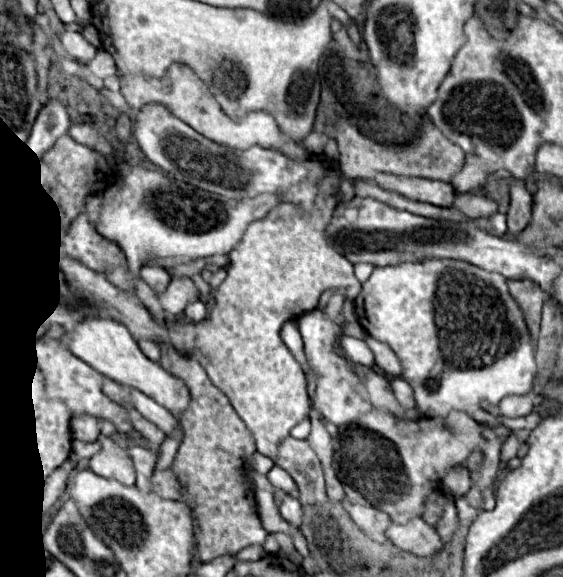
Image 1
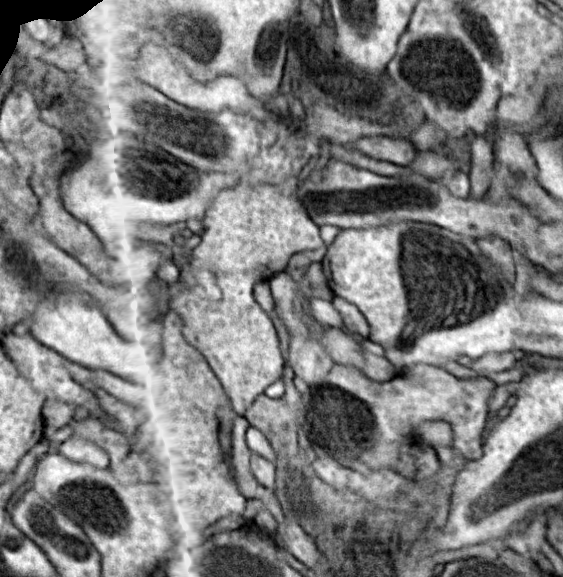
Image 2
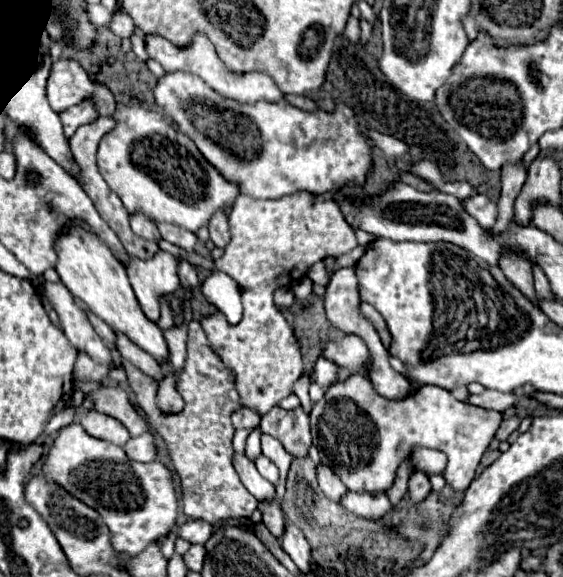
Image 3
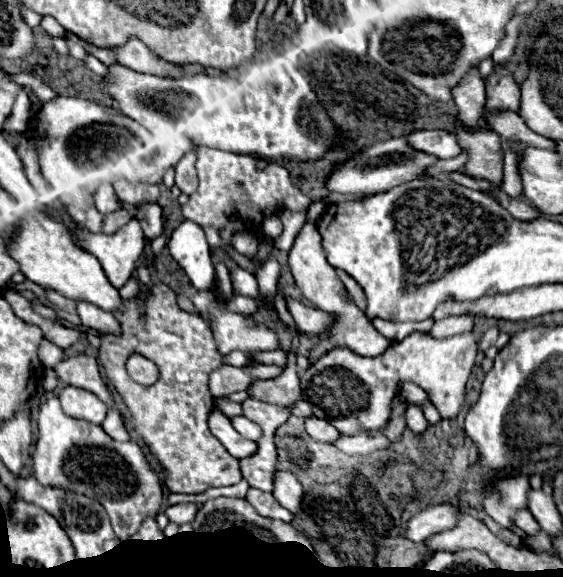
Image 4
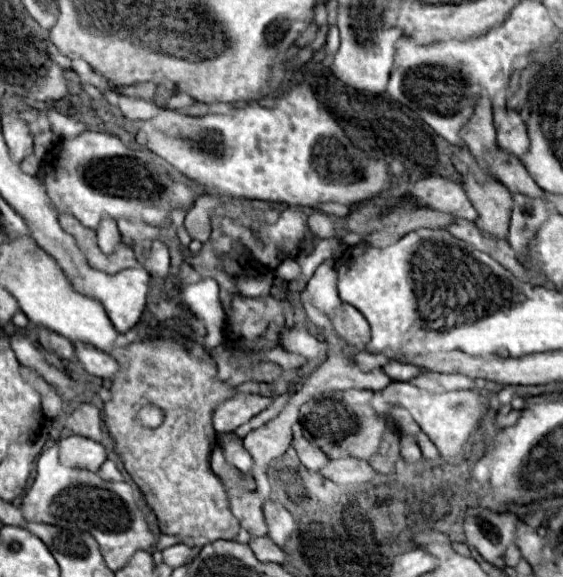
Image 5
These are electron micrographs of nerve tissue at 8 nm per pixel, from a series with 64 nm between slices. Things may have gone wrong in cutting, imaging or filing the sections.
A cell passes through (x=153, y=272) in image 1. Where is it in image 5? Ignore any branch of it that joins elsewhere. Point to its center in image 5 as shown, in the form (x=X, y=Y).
(x=108, y=235)

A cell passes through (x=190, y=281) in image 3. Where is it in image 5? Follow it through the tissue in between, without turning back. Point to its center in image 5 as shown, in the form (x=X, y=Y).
(x=153, y=254)

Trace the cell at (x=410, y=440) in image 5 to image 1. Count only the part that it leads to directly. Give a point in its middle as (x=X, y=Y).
(x=449, y=524)

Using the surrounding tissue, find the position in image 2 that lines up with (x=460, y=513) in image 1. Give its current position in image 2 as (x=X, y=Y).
(x=443, y=464)

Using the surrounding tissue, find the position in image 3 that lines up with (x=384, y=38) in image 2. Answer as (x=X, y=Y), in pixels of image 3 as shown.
(x=436, y=65)

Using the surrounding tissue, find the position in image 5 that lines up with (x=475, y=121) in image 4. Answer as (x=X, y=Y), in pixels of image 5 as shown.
(x=486, y=173)

